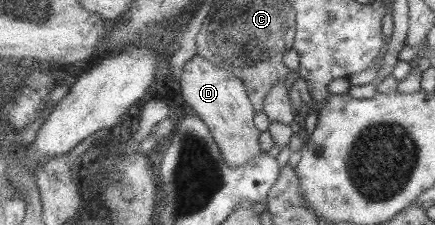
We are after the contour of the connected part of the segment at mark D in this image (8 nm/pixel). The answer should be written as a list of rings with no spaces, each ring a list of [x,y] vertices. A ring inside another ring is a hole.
[[[198,54],[184,65],[180,76],[183,100],[209,126],[218,144],[219,155],[228,166],[242,168],[253,161],[260,150],[262,132],[254,124],[254,105],[245,82],[233,72],[218,66]]]

